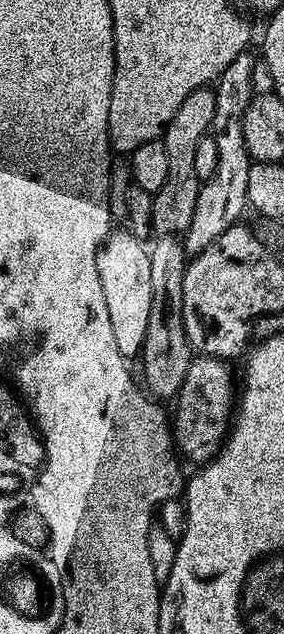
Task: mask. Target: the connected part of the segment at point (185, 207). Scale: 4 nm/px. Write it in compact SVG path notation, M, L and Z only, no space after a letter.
M209 86L198 87L176 109L160 142L168 149L168 177L158 191L153 192L150 205L150 225L159 236L178 235L190 228L192 213L196 213L196 197L200 180L196 173L196 144L200 137L211 134L216 113L216 97Z

